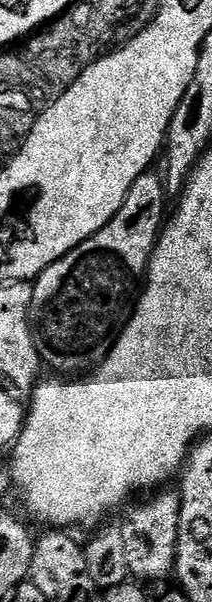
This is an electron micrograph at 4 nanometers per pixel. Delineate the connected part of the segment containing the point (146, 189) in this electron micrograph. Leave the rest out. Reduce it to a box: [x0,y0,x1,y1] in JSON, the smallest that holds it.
[29,168,169,376]

